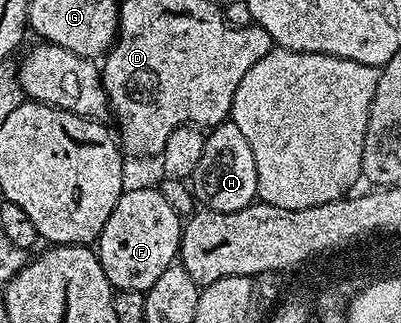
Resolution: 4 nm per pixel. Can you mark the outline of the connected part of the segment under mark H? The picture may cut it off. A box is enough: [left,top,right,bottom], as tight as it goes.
[190,120,258,212]

